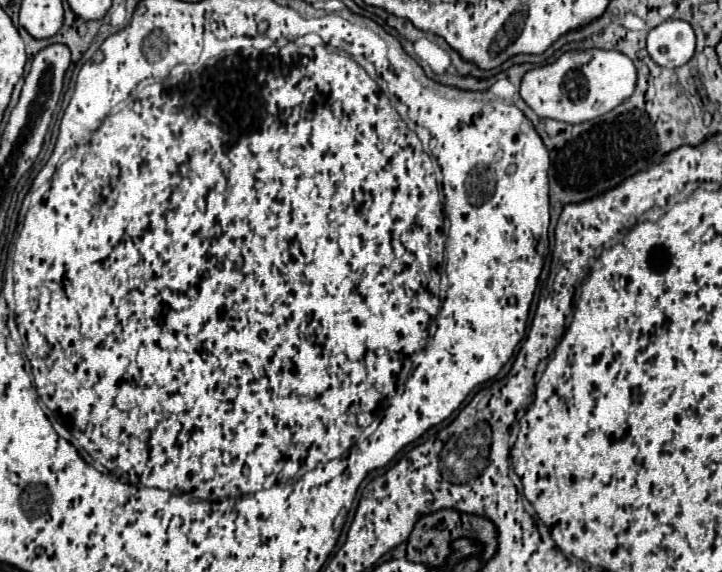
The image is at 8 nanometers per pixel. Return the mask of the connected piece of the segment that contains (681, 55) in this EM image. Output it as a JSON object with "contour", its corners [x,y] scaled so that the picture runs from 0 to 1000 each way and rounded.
{"contour":[[[921,35],[896,59],[896,91],[913,115],[938,119],[963,91],[963,59],[949,35]]]}

